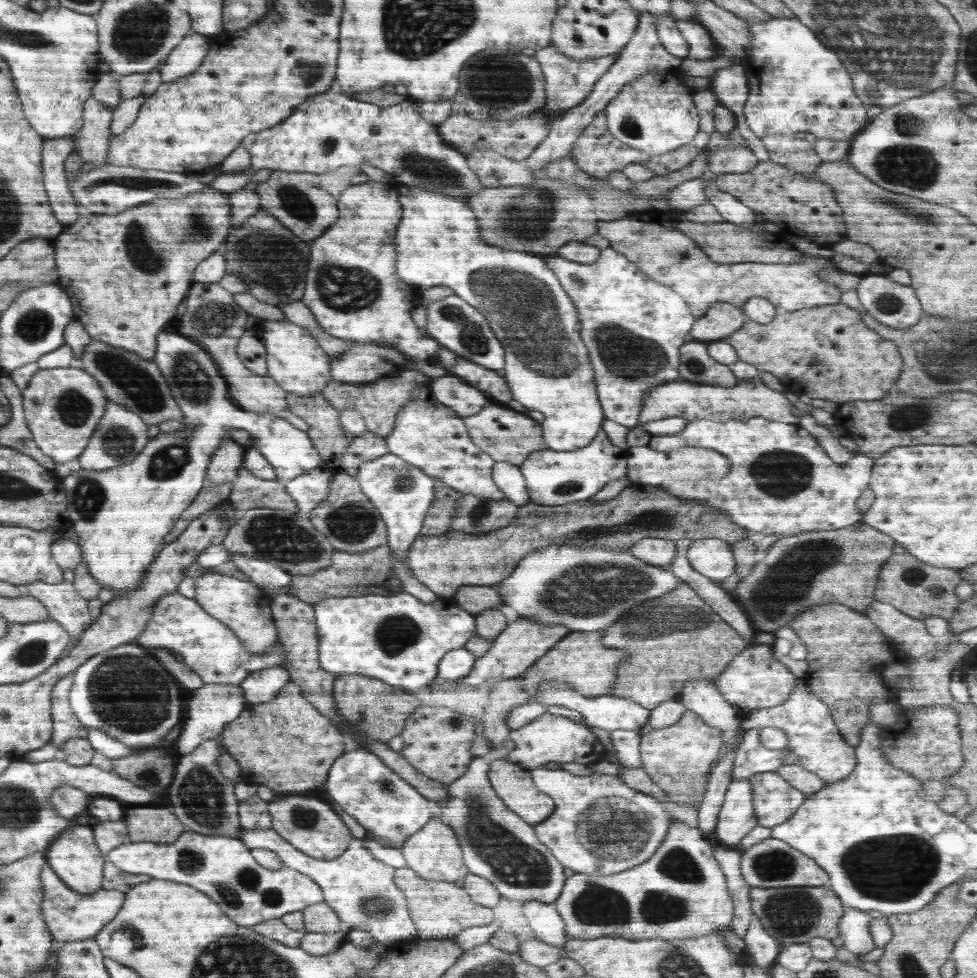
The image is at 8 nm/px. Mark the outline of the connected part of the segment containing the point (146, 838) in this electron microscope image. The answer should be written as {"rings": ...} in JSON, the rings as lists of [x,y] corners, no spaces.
{"rings":[[[142,806],[134,810],[128,808],[124,822],[132,843],[173,843],[186,831],[171,810],[152,808],[152,806]]]}

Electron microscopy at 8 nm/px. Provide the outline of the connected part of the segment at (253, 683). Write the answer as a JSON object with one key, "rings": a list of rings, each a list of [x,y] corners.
{"rings":[[[273,667],[251,673],[240,686],[247,703],[260,705],[272,701],[280,689],[289,683],[288,672],[282,667]]]}

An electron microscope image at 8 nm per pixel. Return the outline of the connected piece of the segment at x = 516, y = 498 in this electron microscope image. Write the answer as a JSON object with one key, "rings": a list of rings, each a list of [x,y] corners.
{"rings":[[[506,461],[495,462],[491,475],[496,486],[505,494],[505,498],[508,498],[510,502],[519,507],[530,501],[525,478],[521,473],[520,467]]]}

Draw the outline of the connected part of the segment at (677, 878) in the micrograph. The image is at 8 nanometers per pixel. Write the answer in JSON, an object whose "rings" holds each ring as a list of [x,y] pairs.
{"rings":[[[674,821],[656,852],[646,862],[616,874],[588,876],[575,873],[568,877],[560,896],[554,901],[567,936],[674,941],[720,933],[728,948],[747,955],[744,939],[730,929],[734,917],[733,900],[713,854],[713,843],[701,835],[698,827]]]}

